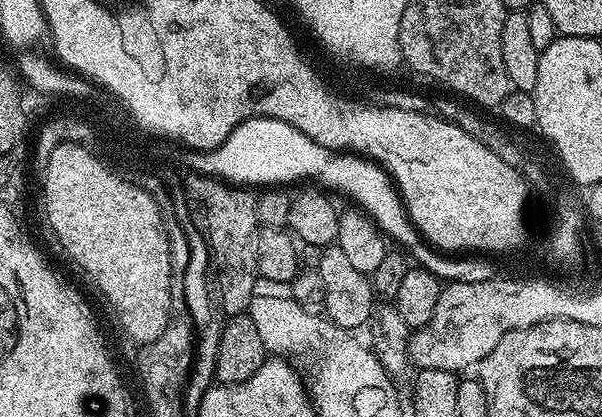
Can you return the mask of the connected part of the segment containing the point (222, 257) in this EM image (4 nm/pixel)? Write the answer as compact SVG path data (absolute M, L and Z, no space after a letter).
M194 173L185 178L187 206L206 239L214 287L227 316L242 314L249 309L257 293L257 235L261 227L255 207L256 195L250 189L240 188L221 178Z

